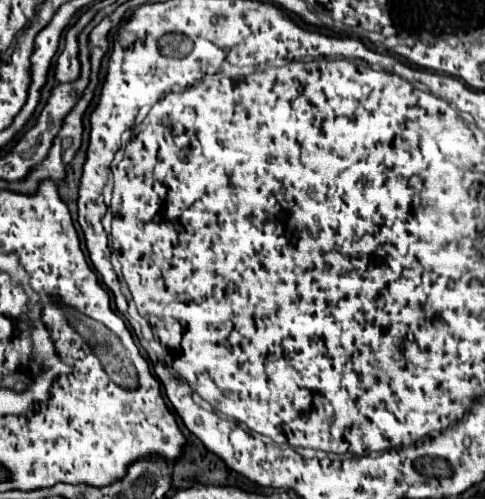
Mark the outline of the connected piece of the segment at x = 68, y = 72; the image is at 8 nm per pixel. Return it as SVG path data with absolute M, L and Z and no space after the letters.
M65 41L65 49L61 51L55 65L55 77L59 81L75 81L79 75L81 75L79 41Z

